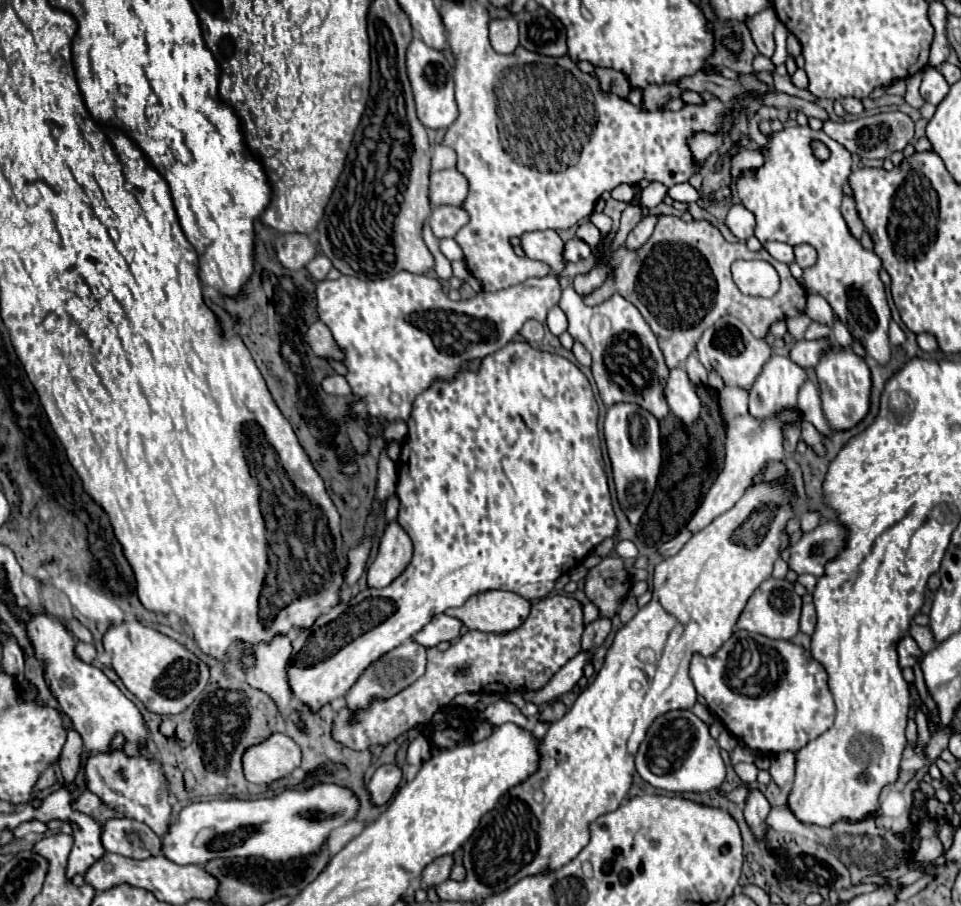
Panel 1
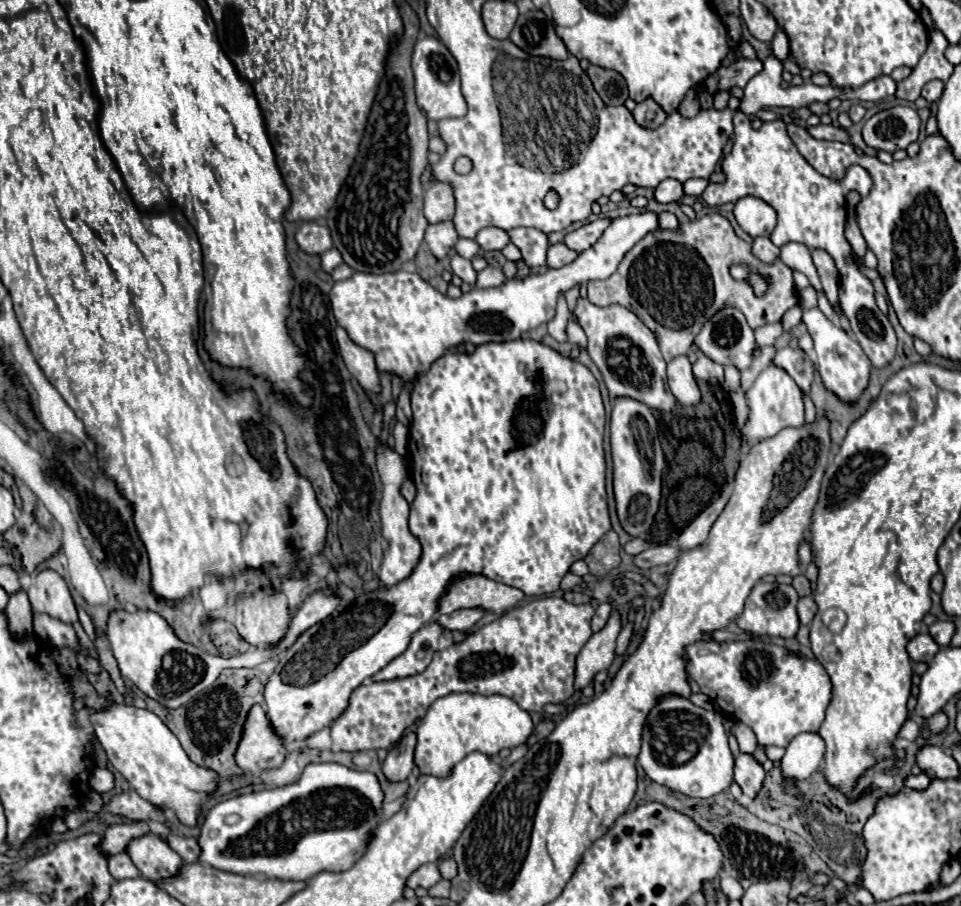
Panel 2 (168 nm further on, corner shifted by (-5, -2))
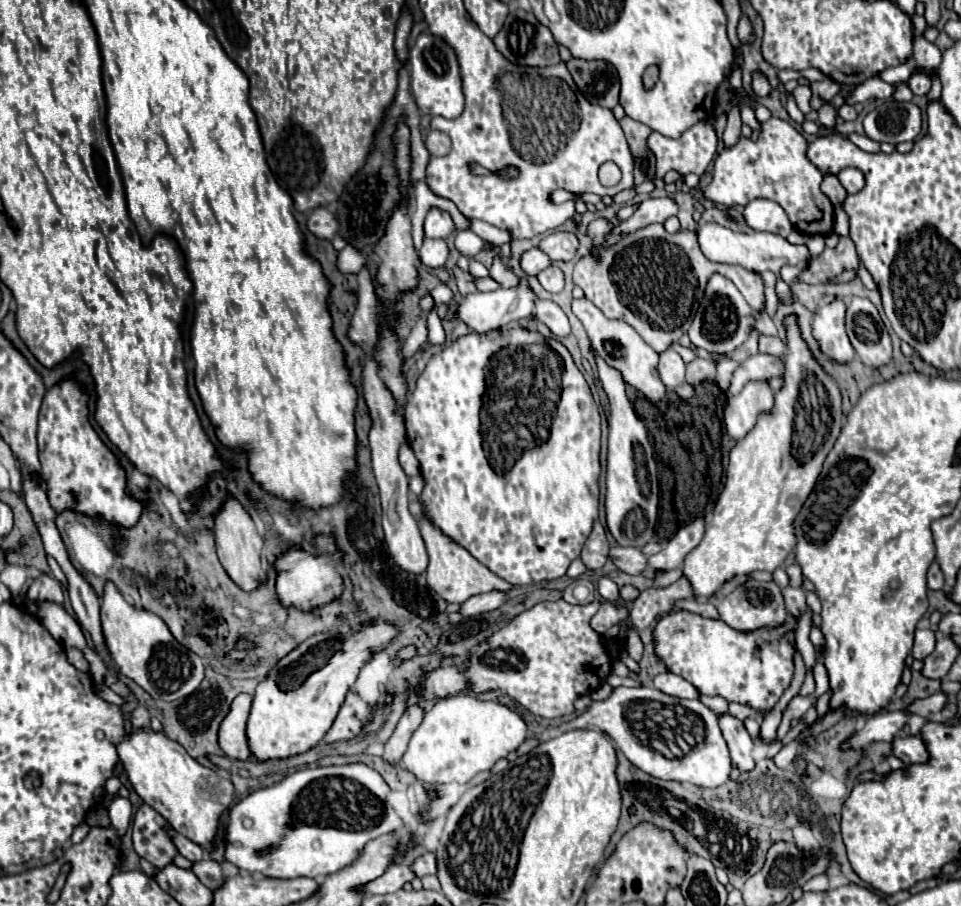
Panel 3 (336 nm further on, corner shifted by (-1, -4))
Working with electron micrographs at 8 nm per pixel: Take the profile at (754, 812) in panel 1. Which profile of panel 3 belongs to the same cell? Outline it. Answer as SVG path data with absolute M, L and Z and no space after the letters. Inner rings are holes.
M722 713L718 717L718 723L720 723L720 729L724 733L724 739L728 743L728 749L730 749L730 755L732 755L732 761L738 765L740 771L750 771L754 769L754 759L752 759L752 749L754 749L754 743L744 727L744 723L736 717L732 717L730 713Z

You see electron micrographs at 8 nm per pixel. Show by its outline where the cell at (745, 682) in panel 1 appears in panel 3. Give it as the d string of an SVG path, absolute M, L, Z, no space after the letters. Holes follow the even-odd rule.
M686 609L662 617L654 627L654 653L672 673L690 681L700 695L720 695L726 701L752 705L754 709L772 709L788 689L794 675L794 645L786 635L794 633L798 619L788 615L780 627L762 627L760 631L738 631L722 619L708 619Z

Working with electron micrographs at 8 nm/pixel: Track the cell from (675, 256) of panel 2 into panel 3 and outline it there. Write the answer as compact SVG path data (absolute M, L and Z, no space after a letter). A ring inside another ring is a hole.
M606 217L590 221L588 235L592 237L594 251L574 265L574 285L578 285L586 293L586 299L608 319L624 319L634 327L654 351L666 351L672 341L678 341L688 331L712 273L722 273L728 279L734 279L734 285L756 313L764 307L764 283L760 275L740 265L712 263L700 251L694 231L678 231L670 235L662 223L652 223L640 231L624 235L618 243L604 249L602 245L614 225L616 223Z

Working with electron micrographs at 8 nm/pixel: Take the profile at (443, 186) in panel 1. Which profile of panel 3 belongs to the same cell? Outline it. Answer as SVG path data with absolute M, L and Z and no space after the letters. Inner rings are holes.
M430 209L424 219L424 233L430 239L446 239L456 231L452 217L442 209Z

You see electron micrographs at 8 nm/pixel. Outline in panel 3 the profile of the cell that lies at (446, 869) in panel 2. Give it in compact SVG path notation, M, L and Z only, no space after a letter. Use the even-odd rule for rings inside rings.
M424 853L424 855L416 857L410 867L412 867L412 873L414 873L416 877L434 875L434 873L436 873L436 855L434 855L434 853Z

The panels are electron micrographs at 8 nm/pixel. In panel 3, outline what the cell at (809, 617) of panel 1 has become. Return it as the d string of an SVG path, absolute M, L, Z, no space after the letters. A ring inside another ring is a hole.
M784 587L782 595L784 595L784 603L790 615L800 617L806 611L806 595L800 587Z

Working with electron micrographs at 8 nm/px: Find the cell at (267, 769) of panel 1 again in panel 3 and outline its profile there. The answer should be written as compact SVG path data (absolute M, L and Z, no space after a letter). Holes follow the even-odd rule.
M246 693L236 695L228 715L224 717L224 723L220 723L218 743L224 755L228 755L230 759L240 759L240 761L250 759L250 749L246 743L246 721L250 707L252 707L250 695Z

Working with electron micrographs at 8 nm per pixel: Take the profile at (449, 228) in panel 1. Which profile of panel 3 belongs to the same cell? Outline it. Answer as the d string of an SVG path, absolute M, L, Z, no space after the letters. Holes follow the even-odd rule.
M424 239L422 243L422 249L420 249L420 261L426 265L426 267L432 267L432 269L440 269L444 267L448 259L448 247L446 247L446 241L444 239Z

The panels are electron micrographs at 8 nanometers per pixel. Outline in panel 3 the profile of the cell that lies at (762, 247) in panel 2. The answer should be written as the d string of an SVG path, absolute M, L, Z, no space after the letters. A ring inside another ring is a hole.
M704 223L696 227L696 235L698 235L698 243L702 253L710 259L710 261L718 261L718 263L732 263L732 265L742 265L748 271L754 273L762 273L766 269L778 273L780 267L784 265L798 265L810 259L808 255L808 247L806 245L794 245L788 239L774 235L774 233L738 233L732 231L728 227L722 227L718 223Z

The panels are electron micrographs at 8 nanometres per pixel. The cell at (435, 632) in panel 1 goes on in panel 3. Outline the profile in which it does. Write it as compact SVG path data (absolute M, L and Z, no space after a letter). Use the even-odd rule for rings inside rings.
M488 591L488 593L472 595L472 599L468 599L462 605L460 613L464 617L478 617L482 613L488 613L488 611L498 609L506 599L508 599L508 593L504 593L504 591Z

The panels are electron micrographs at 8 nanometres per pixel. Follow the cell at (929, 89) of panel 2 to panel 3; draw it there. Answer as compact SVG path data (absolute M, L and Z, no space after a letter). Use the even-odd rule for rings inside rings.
M914 73L908 79L908 87L914 95L926 95L930 91L930 77L926 73Z

